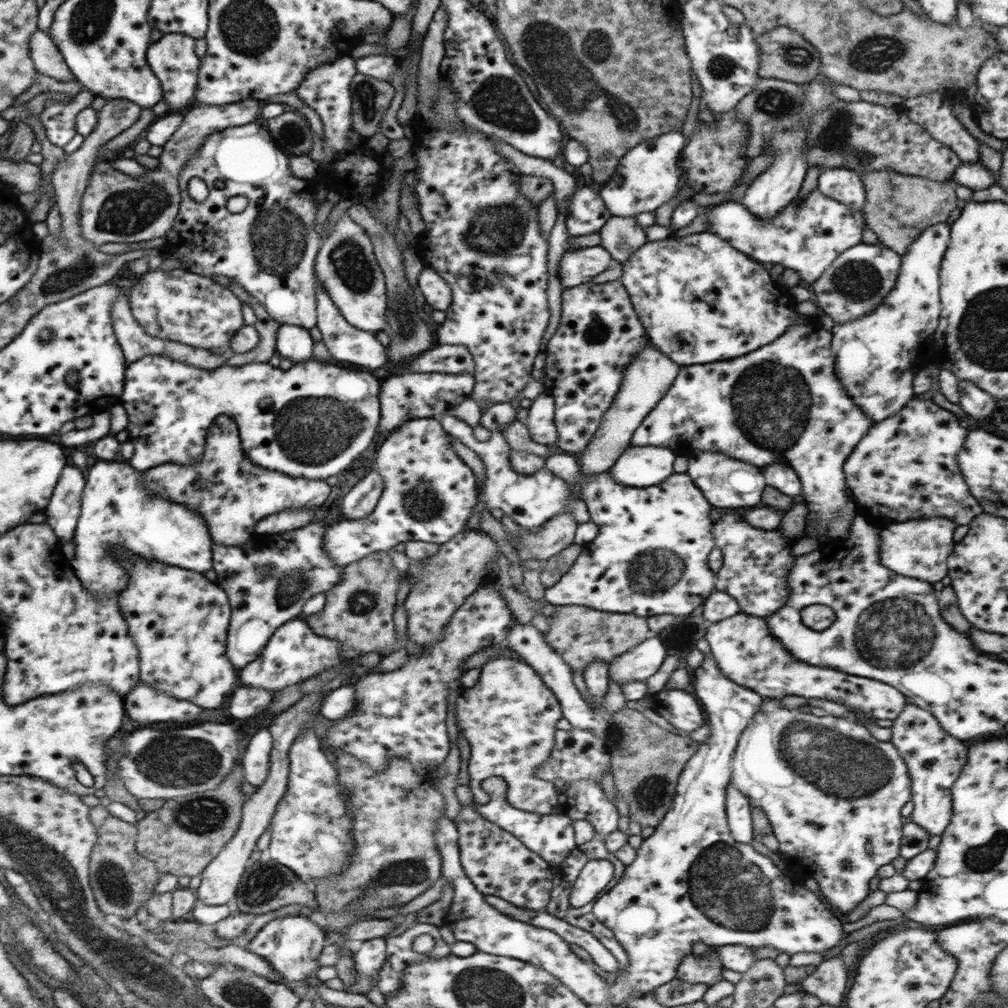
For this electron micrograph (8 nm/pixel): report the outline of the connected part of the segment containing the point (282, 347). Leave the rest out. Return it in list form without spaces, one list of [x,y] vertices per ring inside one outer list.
[[[281,323],[277,332],[276,353],[293,361],[294,365],[300,364],[312,358],[314,342],[307,328]]]

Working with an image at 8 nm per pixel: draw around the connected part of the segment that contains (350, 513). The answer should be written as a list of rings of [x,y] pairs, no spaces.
[[[372,468],[341,498],[342,514],[348,520],[362,520],[370,516],[376,508],[383,488],[384,481],[380,473]]]

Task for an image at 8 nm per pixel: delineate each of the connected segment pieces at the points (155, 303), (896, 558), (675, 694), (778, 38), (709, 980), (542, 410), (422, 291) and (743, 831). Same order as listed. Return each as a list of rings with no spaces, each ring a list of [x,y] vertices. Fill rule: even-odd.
[[[182,268],[171,271],[148,270],[132,291],[129,305],[136,322],[146,334],[162,340],[224,354],[232,349],[233,336],[245,326],[242,301],[230,288],[215,283],[210,277]]]
[[[922,517],[913,521],[890,522],[890,524],[878,524],[874,518],[868,518],[881,532],[879,544],[879,559],[881,565],[897,572],[902,576],[914,577],[918,580],[934,584],[940,582],[947,575],[947,560],[953,551],[955,542],[954,529],[957,524],[946,517]]]
[[[684,689],[652,691],[651,699],[651,709],[682,732],[694,732],[707,721],[698,700]]]
[[[778,26],[764,35],[755,35],[755,39],[761,49],[758,74],[762,79],[774,78],[801,85],[820,77],[819,52],[799,32]]]
[[[709,947],[708,957],[698,959],[692,952],[684,957],[676,971],[676,979],[692,984],[700,983],[706,987],[723,979],[721,975],[723,964],[717,955],[717,947]]]
[[[548,394],[539,395],[531,402],[526,416],[530,438],[548,446],[558,443],[558,431],[554,422],[555,400]]]
[[[422,270],[416,289],[422,303],[429,305],[433,310],[445,311],[452,304],[452,290],[435,270]]]
[[[732,782],[726,787],[727,799],[725,802],[727,819],[731,835],[736,842],[744,847],[750,846],[753,839],[753,824],[751,810],[753,809],[749,798],[736,789]]]

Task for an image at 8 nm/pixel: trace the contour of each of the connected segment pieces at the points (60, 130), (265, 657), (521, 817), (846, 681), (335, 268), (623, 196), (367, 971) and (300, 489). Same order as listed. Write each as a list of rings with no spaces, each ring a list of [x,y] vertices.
[[[83,88],[69,103],[57,103],[49,99],[40,116],[46,128],[48,140],[56,146],[66,146],[75,136],[77,131],[76,114],[88,108],[95,98],[95,94]]]
[[[301,617],[285,622],[272,633],[269,643],[266,644],[265,650],[258,656],[258,659],[250,663],[248,667],[242,668],[241,683],[243,686],[263,688],[275,693],[293,684],[304,682],[304,680],[308,680],[335,666],[341,665],[341,667],[344,667],[344,664],[348,664],[348,666],[342,668],[337,681],[352,678],[360,664],[356,664],[354,659],[341,659],[338,641],[316,636],[316,633]]]
[[[492,777],[482,784],[488,793],[489,801],[486,804],[475,804],[476,810],[490,822],[497,824],[502,830],[513,834],[524,846],[541,856],[554,868],[564,862],[564,859],[577,847],[573,821],[562,812],[542,815],[535,812],[524,812],[514,808],[507,801],[507,787],[499,777]]]
[[[738,612],[733,617],[704,624],[703,631],[722,675],[764,699],[800,696],[808,700],[828,700],[862,710],[870,719],[891,721],[896,720],[909,703],[898,689],[881,681],[848,676],[832,668],[814,668],[797,660],[783,648],[782,641],[771,635],[765,617]]]
[[[347,212],[342,214],[332,234],[322,242],[314,263],[317,280],[348,324],[371,333],[384,331],[389,326],[385,274],[375,258],[373,242],[366,237],[364,228],[352,221]]]
[[[671,130],[631,148],[618,162],[618,167],[612,177],[607,180],[605,185],[598,187],[600,197],[610,214],[624,218],[634,217],[641,212],[654,212],[664,203],[676,198],[681,191],[678,184],[680,184],[682,175],[678,169],[678,156],[680,156],[681,148],[684,148],[686,141],[687,138],[684,137],[681,130]]]
[[[386,938],[365,940],[361,948],[353,954],[355,962],[355,988],[356,994],[367,995],[372,984],[379,979],[379,972],[386,960]]]
[[[220,415],[210,428],[204,458],[200,463],[179,465],[164,463],[144,472],[145,486],[157,496],[174,496],[178,504],[194,508],[206,516],[210,524],[212,544],[242,546],[256,539],[256,526],[262,519],[282,510],[319,508],[330,496],[332,487],[324,480],[290,477],[282,472],[266,470],[250,462],[241,446],[240,430],[233,417]]]

